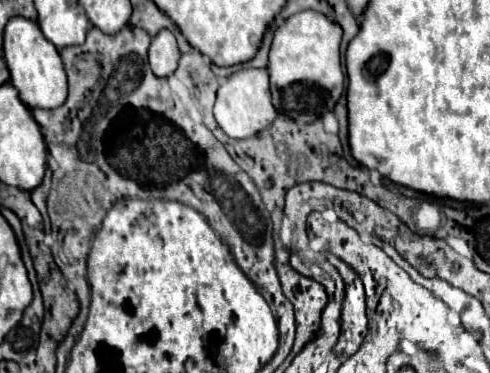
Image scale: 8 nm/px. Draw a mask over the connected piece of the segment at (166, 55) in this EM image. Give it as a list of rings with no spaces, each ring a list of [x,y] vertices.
[[[161,30],[149,46],[149,66],[151,66],[153,74],[159,78],[173,74],[177,68],[179,56],[181,54],[177,50],[175,36],[169,30]]]

